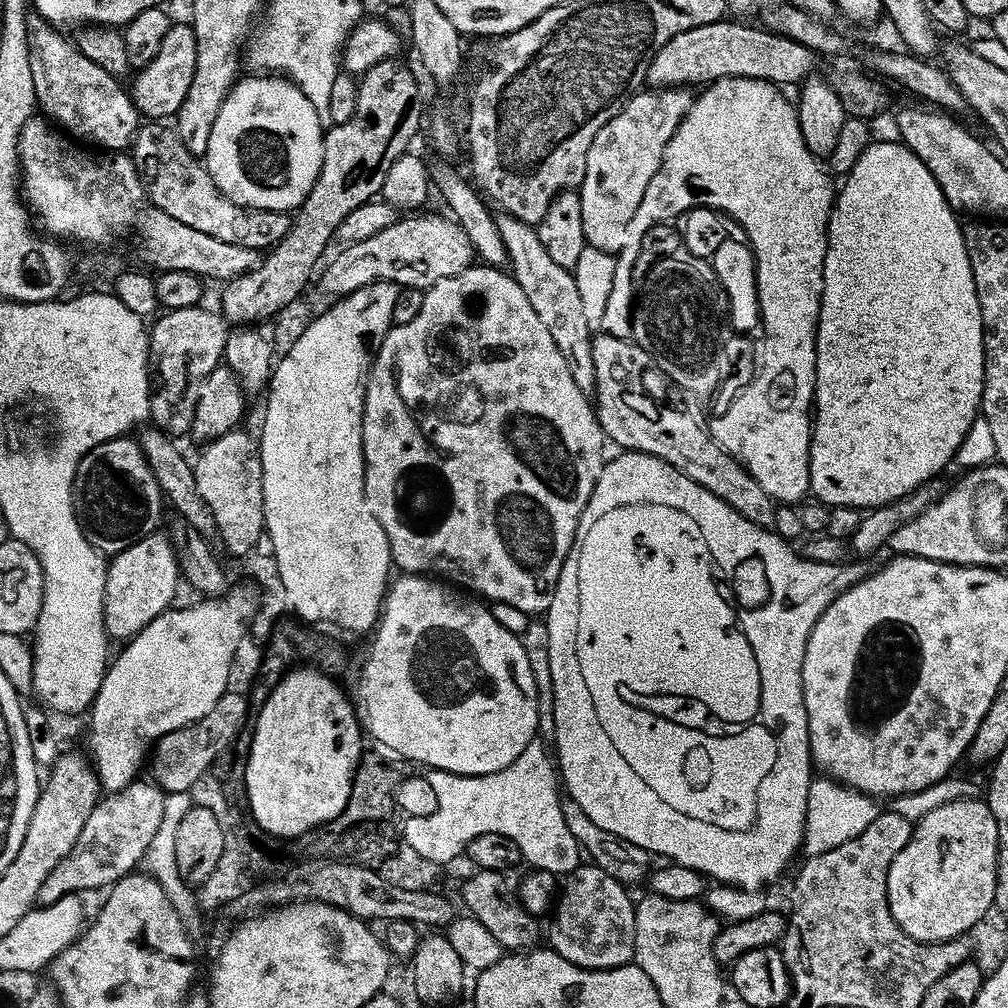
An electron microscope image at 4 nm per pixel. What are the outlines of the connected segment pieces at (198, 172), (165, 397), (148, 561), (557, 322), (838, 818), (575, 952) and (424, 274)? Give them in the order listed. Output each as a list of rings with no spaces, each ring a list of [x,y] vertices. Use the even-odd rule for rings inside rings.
[[[141,123],[132,139],[130,155],[136,163],[151,207],[162,209],[166,214],[170,214],[170,218],[178,218],[178,222],[185,226],[202,230],[202,234],[210,234],[210,238],[230,242],[230,246],[267,250],[290,230],[292,216],[289,213],[265,208],[247,208],[226,198],[226,194],[218,190],[214,178],[210,178],[201,157],[190,154],[175,127],[167,123]]]
[[[205,306],[195,308],[169,308],[151,321],[148,334],[148,367],[150,369],[150,388],[148,411],[151,423],[161,432],[173,438],[187,437],[192,431],[194,410],[198,410],[198,390],[206,378],[216,368],[221,367],[224,358],[226,338],[230,325],[219,311],[211,312]]]
[[[153,530],[134,546],[122,550],[107,561],[104,591],[104,629],[113,641],[127,642],[137,636],[158,614],[168,611],[176,596],[176,583],[181,583],[176,545],[163,531]]]
[[[507,214],[496,216],[498,234],[502,236],[502,246],[506,246],[508,255],[507,267],[510,274],[522,286],[522,294],[526,294],[530,306],[534,306],[534,314],[546,330],[550,330],[550,338],[554,338],[554,346],[572,367],[574,382],[585,394],[596,387],[594,374],[594,354],[592,353],[593,337],[588,336],[590,321],[586,310],[582,307],[582,298],[578,294],[578,286],[574,282],[569,269],[558,266],[558,262],[550,259],[550,253],[542,247],[535,227]]]
[[[815,777],[809,781],[805,810],[802,850],[807,857],[824,854],[838,848],[868,828],[881,813],[879,801],[840,786],[828,778]]]
[[[586,862],[565,875],[558,901],[554,910],[556,918],[552,926],[550,944],[553,951],[574,962],[580,968],[616,968],[629,963],[635,957],[636,917],[638,910],[632,902],[627,887],[614,878],[608,871],[602,870],[591,862]]]
[[[422,214],[405,215],[408,216],[405,220],[404,217],[397,218],[393,224],[386,226],[386,230],[378,230],[374,238],[341,247],[341,252],[328,265],[323,265],[324,273],[322,268],[315,277],[311,292],[313,291],[312,304],[316,310],[337,304],[344,296],[349,296],[354,290],[376,280],[388,280],[391,284],[405,288],[427,290],[441,278],[450,278],[470,267],[474,260],[472,243],[455,219],[447,215],[418,215]]]

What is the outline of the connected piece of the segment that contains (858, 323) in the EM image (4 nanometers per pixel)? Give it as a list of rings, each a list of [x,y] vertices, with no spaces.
[[[893,142],[889,144],[880,144],[872,148],[863,163],[855,169],[856,177],[852,180],[852,185],[847,185],[843,193],[840,209],[836,215],[836,222],[832,230],[832,245],[828,255],[828,288],[824,298],[824,313],[822,314],[822,326],[820,327],[820,365],[816,371],[816,394],[814,397],[814,423],[812,425],[812,475],[810,484],[815,495],[819,496],[825,504],[831,506],[837,504],[843,508],[853,510],[873,510],[875,508],[889,506],[892,502],[901,501],[909,494],[915,493],[922,486],[939,481],[940,475],[952,464],[952,459],[961,455],[964,449],[964,443],[969,438],[969,432],[973,426],[982,418],[984,411],[984,383],[986,382],[986,358],[984,357],[984,319],[982,318],[982,306],[980,305],[980,295],[976,289],[976,279],[972,273],[972,267],[968,261],[968,251],[964,245],[964,239],[960,233],[961,221],[958,218],[958,212],[952,208],[950,202],[939,188],[935,181],[934,174],[919,160],[911,149]]]

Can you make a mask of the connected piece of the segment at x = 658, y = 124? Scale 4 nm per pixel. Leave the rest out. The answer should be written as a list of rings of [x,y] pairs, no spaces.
[[[668,98],[644,99],[646,100],[629,99],[620,113],[610,118],[610,122],[602,126],[602,130],[598,130],[594,142],[590,142],[590,150],[586,154],[586,174],[578,189],[582,202],[582,230],[587,247],[618,254],[622,246],[626,246],[630,218],[634,218],[634,210],[638,210],[642,190],[646,190],[646,182],[650,182],[656,163],[660,161],[662,146],[680,115],[681,105],[672,100],[664,100]]]

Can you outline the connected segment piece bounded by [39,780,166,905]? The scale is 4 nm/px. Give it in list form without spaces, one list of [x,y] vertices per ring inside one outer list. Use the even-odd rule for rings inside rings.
[[[135,780],[120,792],[107,793],[97,801],[86,820],[74,850],[50,870],[50,878],[42,882],[39,903],[48,905],[72,893],[85,894],[91,888],[107,889],[124,876],[131,875],[143,861],[144,854],[157,834],[165,810],[165,792],[154,782]]]

